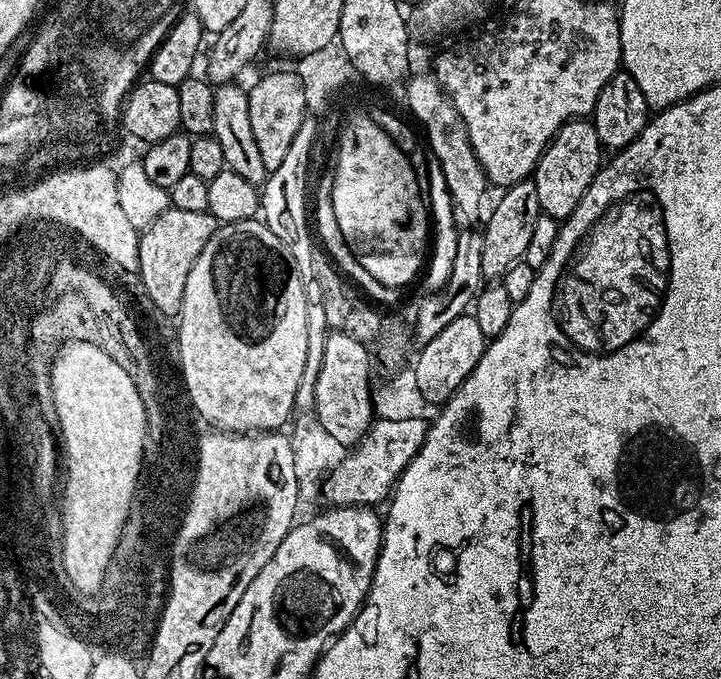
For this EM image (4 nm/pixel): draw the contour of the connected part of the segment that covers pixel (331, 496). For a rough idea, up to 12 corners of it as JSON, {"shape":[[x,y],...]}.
{"shape":[[377,419],[323,477],[332,506],[380,506],[429,421]]}

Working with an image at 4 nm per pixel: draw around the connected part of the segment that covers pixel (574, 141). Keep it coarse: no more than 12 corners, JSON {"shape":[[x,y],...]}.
{"shape":[[591,119],[567,120],[531,177],[563,222],[602,167]]}

